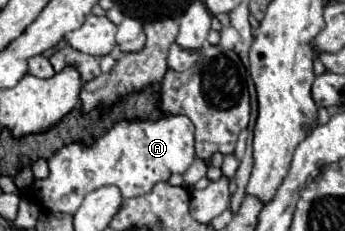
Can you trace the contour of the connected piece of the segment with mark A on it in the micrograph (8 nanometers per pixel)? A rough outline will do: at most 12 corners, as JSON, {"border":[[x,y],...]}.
{"border":[[185,115],[117,121],[75,141],[37,179],[51,213],[87,193],[123,199],[187,171],[195,127]]}

